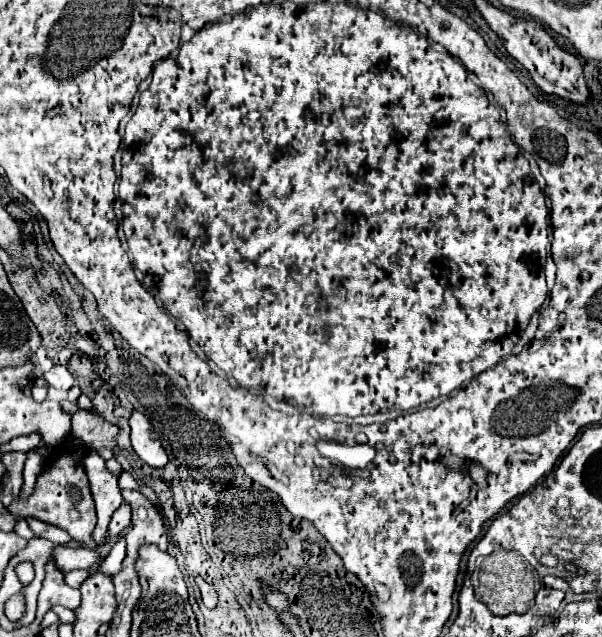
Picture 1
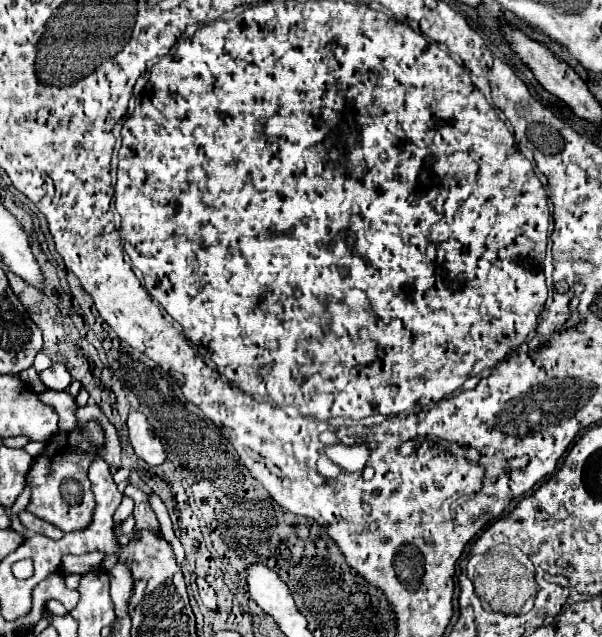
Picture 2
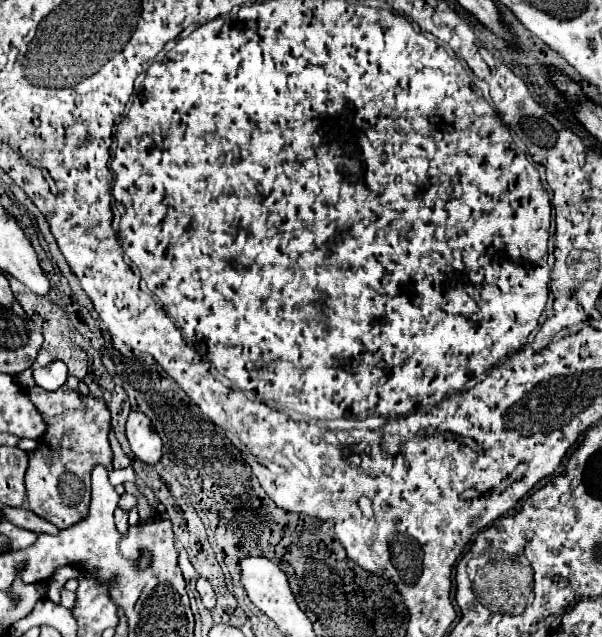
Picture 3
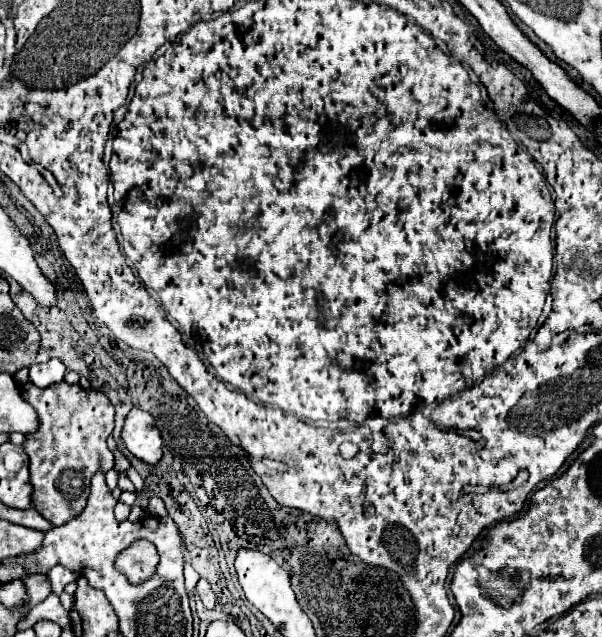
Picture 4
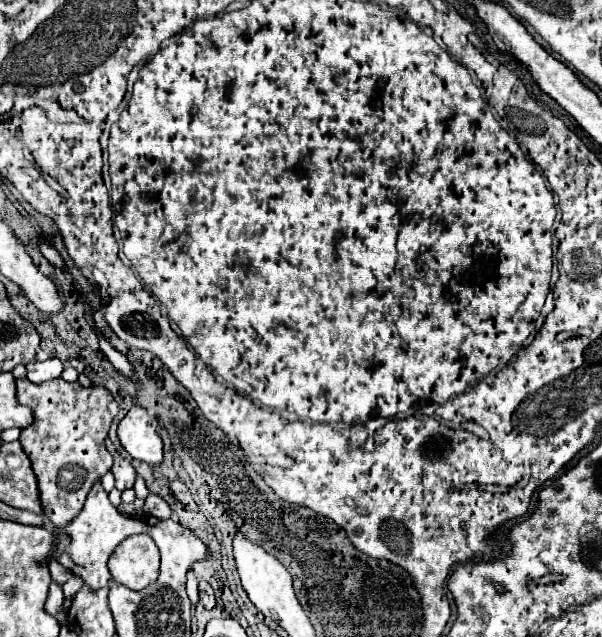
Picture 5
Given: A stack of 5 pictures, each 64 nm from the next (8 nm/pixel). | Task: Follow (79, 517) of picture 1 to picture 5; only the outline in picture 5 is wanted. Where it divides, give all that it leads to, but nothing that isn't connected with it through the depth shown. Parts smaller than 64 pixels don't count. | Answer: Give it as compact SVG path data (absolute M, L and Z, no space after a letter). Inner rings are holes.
M26 378L16 380L16 390L20 404L30 406L34 412L32 426L24 428L20 434L20 444L28 454L38 480L44 516L60 528L82 510L92 484L114 464L104 440L118 414L118 404L104 386L84 388L78 382L70 384L62 378L48 384L32 384Z

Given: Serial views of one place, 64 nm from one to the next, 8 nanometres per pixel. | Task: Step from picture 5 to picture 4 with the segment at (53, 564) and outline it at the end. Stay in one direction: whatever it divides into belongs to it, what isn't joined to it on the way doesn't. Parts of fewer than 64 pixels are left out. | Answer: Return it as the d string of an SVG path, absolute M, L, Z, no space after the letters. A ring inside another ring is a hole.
M54 566L50 569L47 576L51 582L52 592L60 596L61 592L64 591L64 587L67 583L71 581L76 581L78 579L78 574L71 574L70 569L63 566Z

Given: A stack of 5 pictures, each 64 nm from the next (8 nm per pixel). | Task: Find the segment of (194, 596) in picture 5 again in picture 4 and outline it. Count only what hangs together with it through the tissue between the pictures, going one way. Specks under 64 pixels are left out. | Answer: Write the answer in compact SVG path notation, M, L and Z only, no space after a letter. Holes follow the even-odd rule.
M188 558L184 560L184 578L186 578L186 588L188 588L188 592L192 592L194 586L196 586L196 582L198 582L198 574L196 574L196 570L190 566Z

